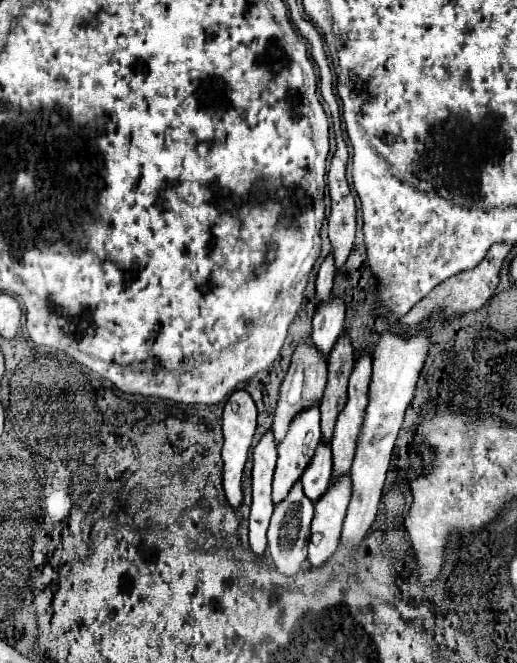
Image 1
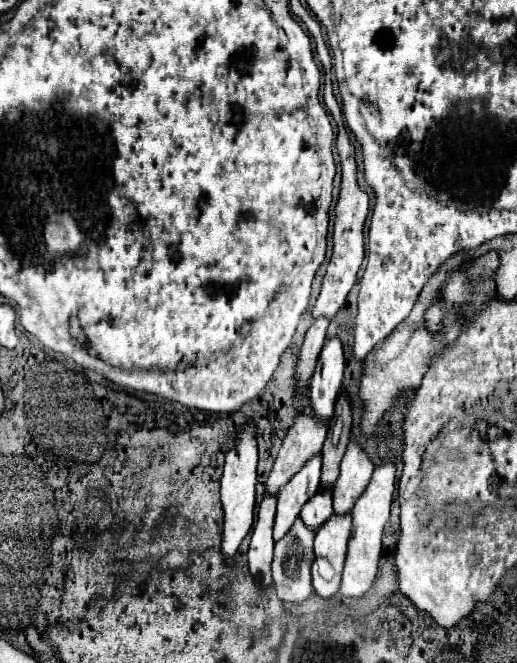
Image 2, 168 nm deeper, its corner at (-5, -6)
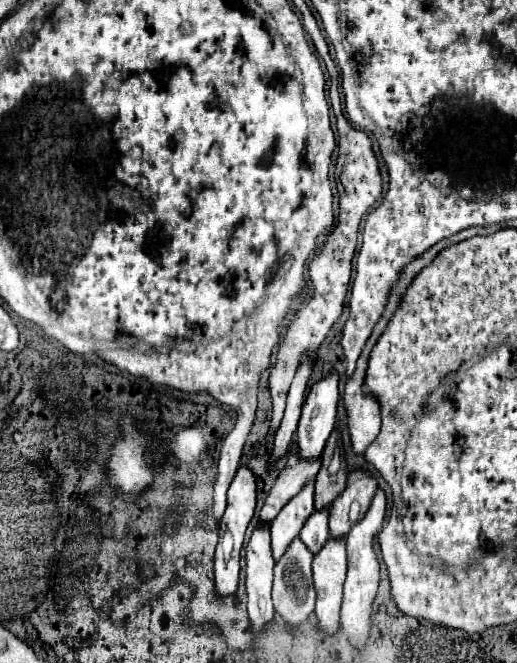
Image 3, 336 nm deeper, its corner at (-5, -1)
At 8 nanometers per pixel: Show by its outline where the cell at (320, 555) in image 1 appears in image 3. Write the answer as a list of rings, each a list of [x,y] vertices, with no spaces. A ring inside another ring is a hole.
[[[329,538],[329,542],[313,558],[313,582],[317,592],[315,606],[317,628],[329,636],[337,634],[339,630],[339,608],[345,574],[347,574],[345,542]]]

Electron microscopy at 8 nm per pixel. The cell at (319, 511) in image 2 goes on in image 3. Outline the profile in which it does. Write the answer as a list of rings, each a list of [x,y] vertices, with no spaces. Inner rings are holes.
[[[315,510],[309,520],[305,522],[299,538],[305,542],[305,546],[309,548],[311,554],[317,554],[329,540],[329,526],[327,526],[327,520],[329,520],[329,510]]]

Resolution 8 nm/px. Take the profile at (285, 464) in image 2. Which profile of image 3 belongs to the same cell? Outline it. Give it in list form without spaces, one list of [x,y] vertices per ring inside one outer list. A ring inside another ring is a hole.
[[[319,460],[317,462],[293,462],[291,466],[281,470],[281,474],[275,480],[275,486],[271,488],[271,492],[265,500],[265,506],[259,512],[257,526],[271,524],[271,520],[281,512],[281,508],[293,496],[297,496],[309,480],[313,480],[317,476],[319,464],[321,464]]]

